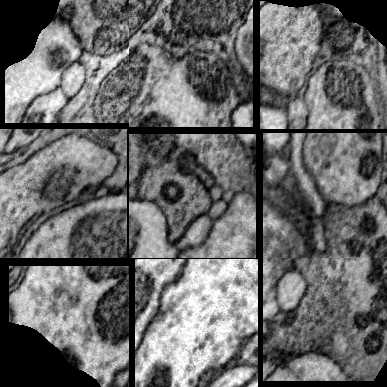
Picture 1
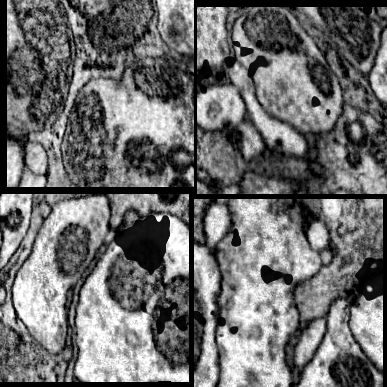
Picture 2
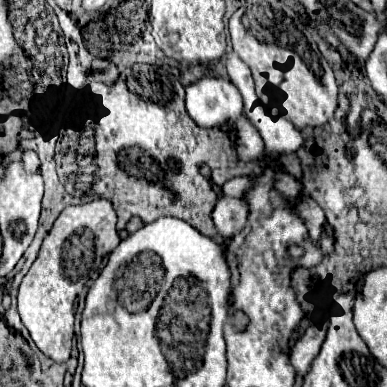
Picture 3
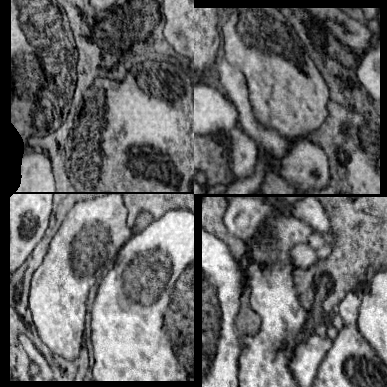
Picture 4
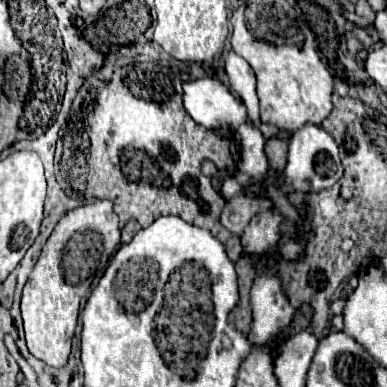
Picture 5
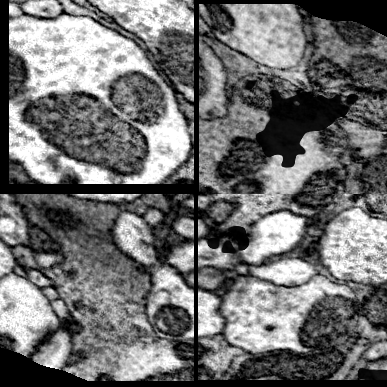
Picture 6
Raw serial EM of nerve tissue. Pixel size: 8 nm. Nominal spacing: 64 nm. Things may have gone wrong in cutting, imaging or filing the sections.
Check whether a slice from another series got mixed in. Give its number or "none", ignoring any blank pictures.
none

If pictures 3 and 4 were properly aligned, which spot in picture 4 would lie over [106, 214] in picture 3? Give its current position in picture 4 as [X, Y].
[116, 208]

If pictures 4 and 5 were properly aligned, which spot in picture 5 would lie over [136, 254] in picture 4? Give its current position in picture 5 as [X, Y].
[126, 260]

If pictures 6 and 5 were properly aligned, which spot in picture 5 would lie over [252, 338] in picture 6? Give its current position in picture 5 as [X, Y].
[315, 87]

